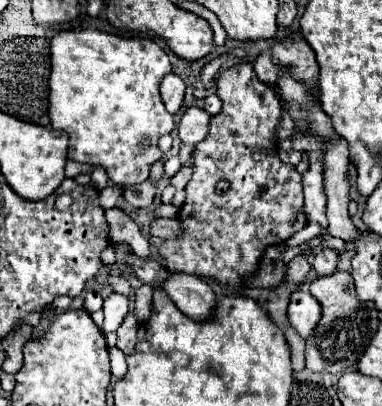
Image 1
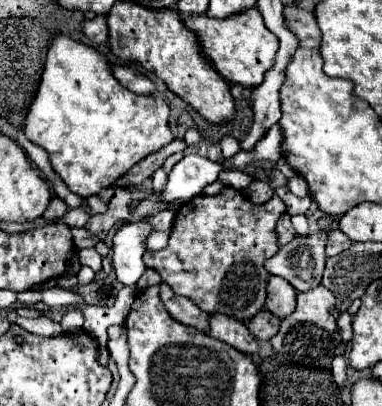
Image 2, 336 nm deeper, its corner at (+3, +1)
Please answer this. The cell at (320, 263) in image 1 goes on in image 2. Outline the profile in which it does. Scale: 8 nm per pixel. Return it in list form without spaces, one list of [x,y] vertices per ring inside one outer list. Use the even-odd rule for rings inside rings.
[[[331,229],[331,231],[327,233],[327,245],[325,245],[327,257],[339,255],[339,253],[345,251],[349,245],[351,245],[351,239],[347,239],[347,235],[343,235],[339,229]]]

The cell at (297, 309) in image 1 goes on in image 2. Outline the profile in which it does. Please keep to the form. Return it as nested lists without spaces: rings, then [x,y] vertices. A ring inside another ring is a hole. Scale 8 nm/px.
[[[275,277],[269,279],[267,301],[265,301],[267,311],[277,315],[279,319],[285,319],[295,309],[295,299],[297,299],[297,293],[289,283],[283,283],[283,279],[275,279]]]

